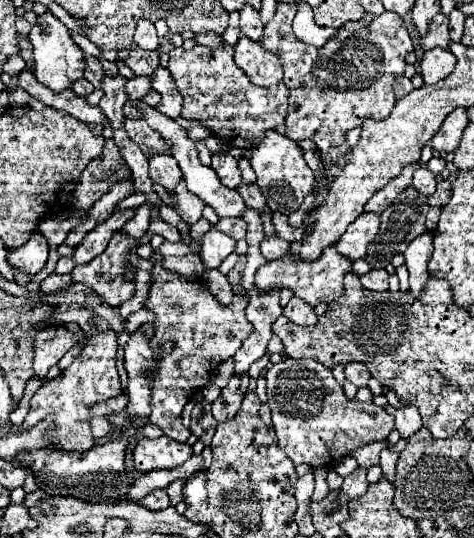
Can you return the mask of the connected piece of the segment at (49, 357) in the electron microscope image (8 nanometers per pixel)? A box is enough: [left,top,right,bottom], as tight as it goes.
[33,325,79,377]

